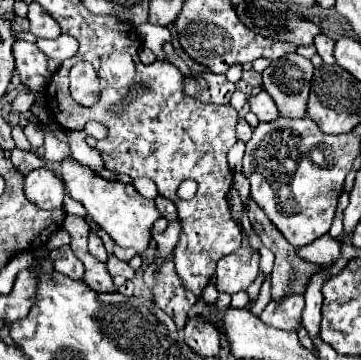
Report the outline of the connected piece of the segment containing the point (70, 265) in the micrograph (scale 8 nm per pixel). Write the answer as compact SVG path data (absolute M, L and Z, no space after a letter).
M65 245L61 249L54 249L49 251L53 263L55 263L55 269L71 279L81 279L83 277L83 263L73 255L71 247Z

